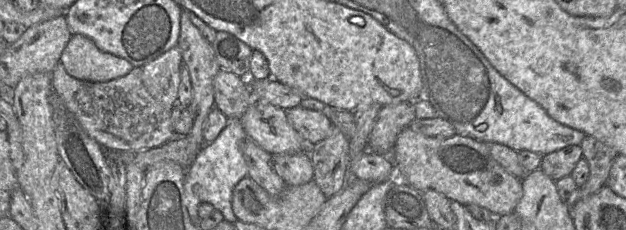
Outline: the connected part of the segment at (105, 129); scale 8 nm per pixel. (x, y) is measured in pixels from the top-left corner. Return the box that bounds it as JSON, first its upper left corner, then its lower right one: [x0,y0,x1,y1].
[51,62,176,151]

